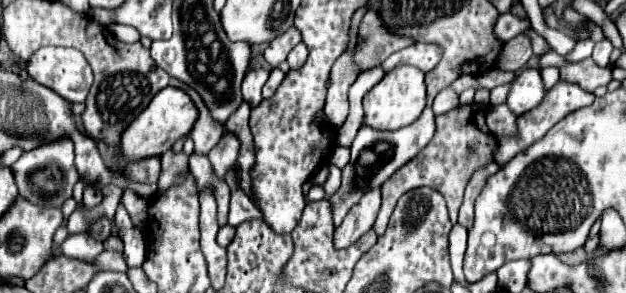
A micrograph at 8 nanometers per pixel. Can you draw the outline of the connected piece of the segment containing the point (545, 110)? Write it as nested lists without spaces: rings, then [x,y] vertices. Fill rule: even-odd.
[[[558,80],[558,84],[542,98],[542,102],[540,102],[534,110],[522,114],[522,116],[516,120],[516,134],[514,134],[514,136],[510,136],[510,138],[496,138],[494,154],[520,154],[522,150],[530,148],[530,144],[534,144],[536,140],[544,138],[546,132],[548,132],[556,122],[560,122],[564,116],[568,116],[570,112],[574,112],[574,110],[578,110],[578,108],[590,106],[590,104],[594,102],[594,98],[596,98],[596,96],[594,96],[592,92],[586,92],[586,90],[582,90],[580,86],[574,86],[572,82],[562,82],[562,80]]]

